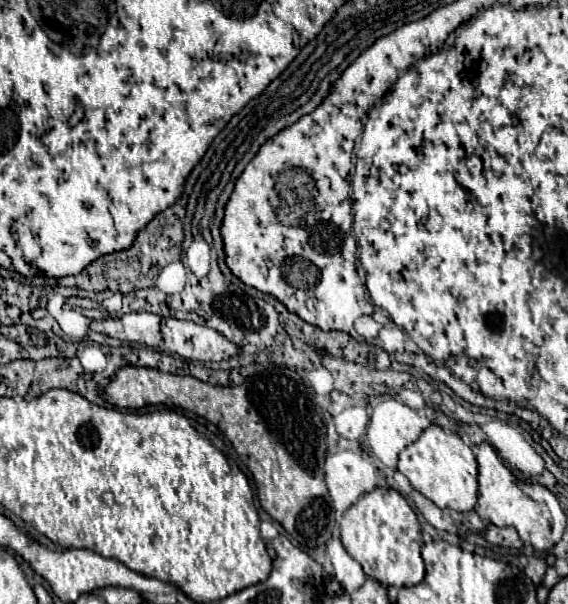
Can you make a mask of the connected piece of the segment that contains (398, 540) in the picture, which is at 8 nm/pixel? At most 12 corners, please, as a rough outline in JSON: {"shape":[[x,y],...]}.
{"shape":[[395,489],[341,517],[341,543],[387,587],[423,581],[421,527]]}

